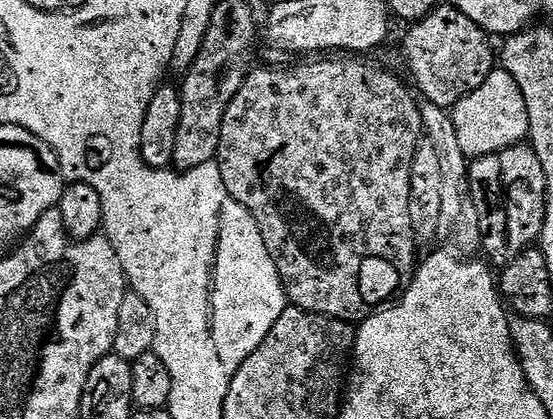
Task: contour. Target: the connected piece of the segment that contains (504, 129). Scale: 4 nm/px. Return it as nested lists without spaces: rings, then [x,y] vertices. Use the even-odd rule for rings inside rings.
[[[502,69],[490,71],[475,90],[455,104],[450,116],[455,130],[454,146],[470,157],[492,155],[505,147],[522,144],[528,138],[529,115],[521,89],[511,74]]]

